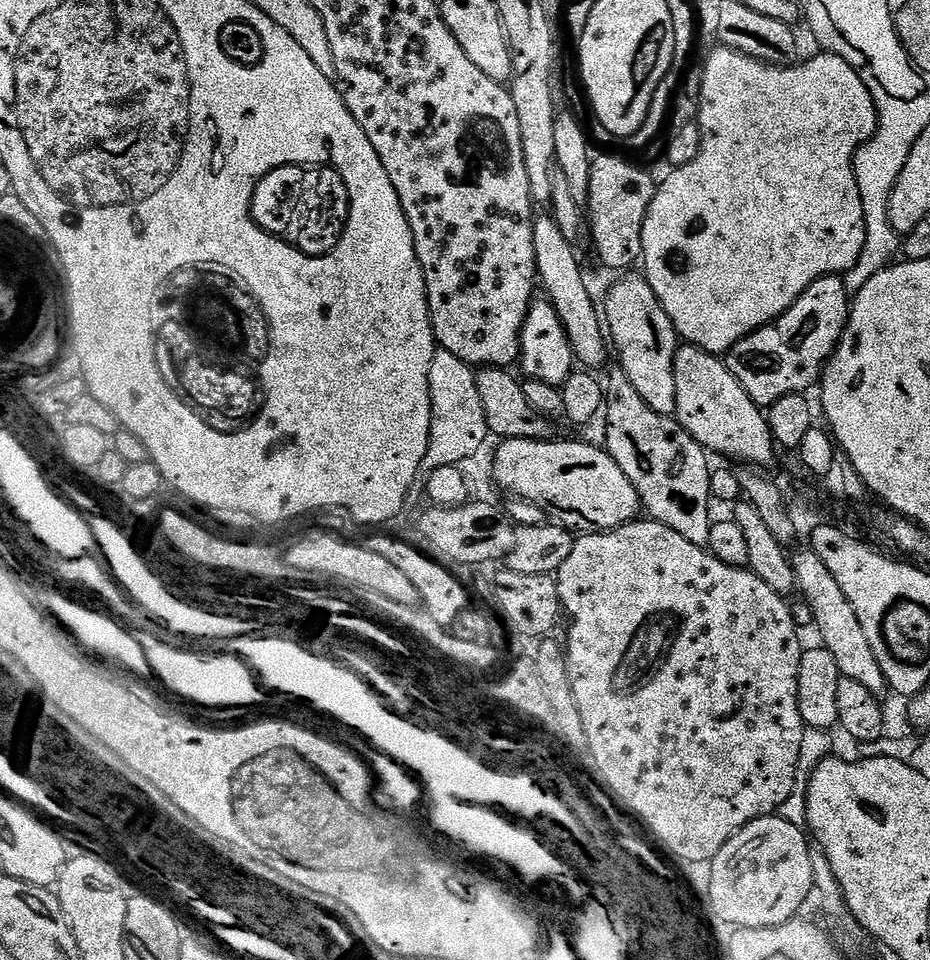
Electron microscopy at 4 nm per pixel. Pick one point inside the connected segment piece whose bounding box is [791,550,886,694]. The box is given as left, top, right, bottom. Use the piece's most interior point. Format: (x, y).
(840, 632)

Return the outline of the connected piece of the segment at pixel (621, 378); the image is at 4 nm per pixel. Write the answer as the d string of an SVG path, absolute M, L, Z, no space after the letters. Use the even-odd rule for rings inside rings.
M619 366L613 368L612 381L606 384L606 415L608 414L606 451L614 458L614 462L618 462L622 474L630 478L634 490L640 496L643 511L651 519L657 520L662 526L670 526L670 530L678 530L678 534L682 534L686 542L699 548L707 548L714 523L709 453L680 425L679 420L650 410L650 406L642 402L642 394L638 394L638 390L634 390L634 386L626 378L623 368Z

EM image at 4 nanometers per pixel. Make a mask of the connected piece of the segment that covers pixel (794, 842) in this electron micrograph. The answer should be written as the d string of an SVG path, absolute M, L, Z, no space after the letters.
M779 814L771 816L763 816L761 820L750 822L745 828L740 829L738 834L734 834L734 838L730 838L730 842L726 842L726 846L722 846L722 850L718 850L718 854L710 862L712 873L708 876L708 904L712 907L712 912L720 920L725 920L728 924L733 924L733 929L742 928L777 928L782 926L788 920L795 920L801 915L800 907L808 900L808 895L813 895L812 886L812 867L810 866L810 840L806 835L804 828L794 826L790 822L786 822Z

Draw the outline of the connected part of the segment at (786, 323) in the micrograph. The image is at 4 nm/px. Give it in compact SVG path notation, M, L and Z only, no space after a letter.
M843 275L818 278L797 298L794 306L790 306L790 310L783 312L772 324L767 324L766 327L759 328L757 332L742 338L742 342L738 342L730 349L726 354L730 374L738 378L742 390L750 394L750 398L761 410L771 408L774 402L778 402L778 398L807 393L809 391L807 388L812 383L815 385L823 377L828 361L832 359L840 339L844 337L844 327L848 324L849 311L850 293L844 285Z

